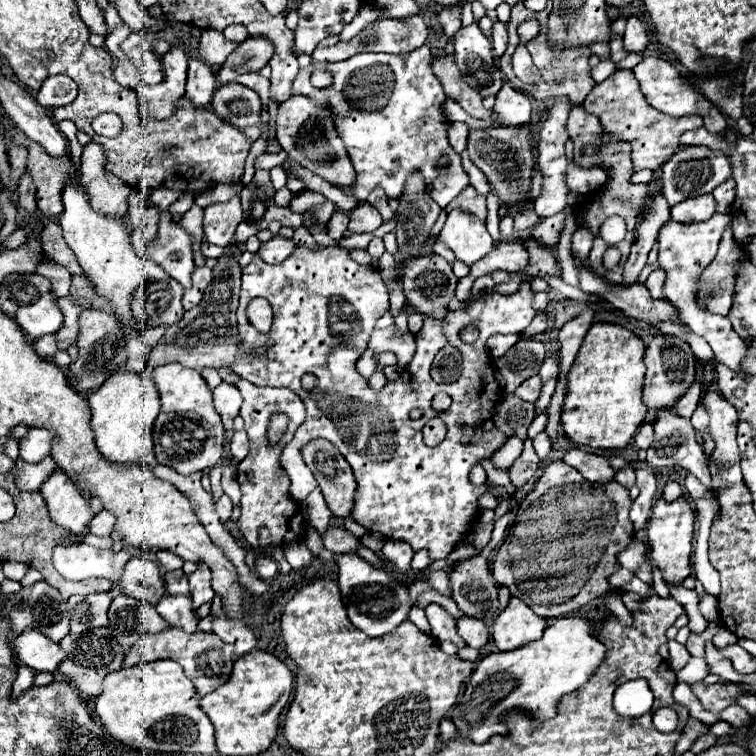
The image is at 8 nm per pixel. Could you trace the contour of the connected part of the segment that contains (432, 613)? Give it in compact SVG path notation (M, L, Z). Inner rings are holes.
M426 609L426 617L432 625L432 635L438 641L450 640L458 646L458 649L465 647L465 643L456 633L456 619L444 611L444 609Z

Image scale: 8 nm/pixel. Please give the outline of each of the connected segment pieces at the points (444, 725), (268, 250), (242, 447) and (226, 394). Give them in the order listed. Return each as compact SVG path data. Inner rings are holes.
M444 719L444 721L440 723L440 739L442 739L442 743L452 741L454 737L456 737L456 727L454 727L454 723L452 723L450 719Z
M276 235L274 241L268 241L268 243L262 243L262 247L258 249L258 257L264 261L264 263L282 263L292 251L294 251L294 243L290 239L284 239L280 235Z
M236 431L230 441L230 451L232 451L232 459L240 463L248 453L248 435L242 431Z
M220 383L214 389L214 409L222 417L226 431L232 429L232 421L238 415L240 405L242 405L242 397L240 397L240 391L234 385Z

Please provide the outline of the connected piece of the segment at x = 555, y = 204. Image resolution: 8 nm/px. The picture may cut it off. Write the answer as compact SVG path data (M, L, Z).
M558 99L550 107L550 111L546 115L546 121L542 123L540 143L538 143L538 169L542 171L542 191L540 191L540 197L534 200L534 209L536 209L538 217L556 215L556 213L560 213L567 206L569 190L566 184L568 160L565 153L565 144L569 139L566 130L566 117L568 117L570 107L572 107L572 103L568 103L564 99Z

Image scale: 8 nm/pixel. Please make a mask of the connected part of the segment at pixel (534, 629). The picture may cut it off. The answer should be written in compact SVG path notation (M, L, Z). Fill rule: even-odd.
M512 597L508 607L496 617L492 637L498 651L512 651L542 637L546 621L538 617L522 599Z

